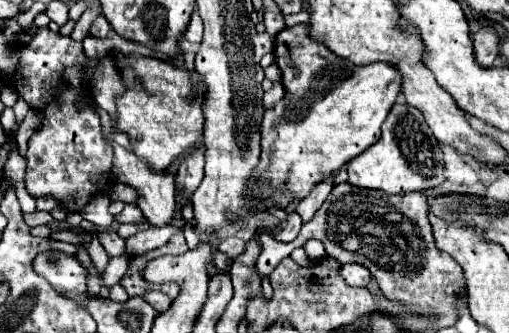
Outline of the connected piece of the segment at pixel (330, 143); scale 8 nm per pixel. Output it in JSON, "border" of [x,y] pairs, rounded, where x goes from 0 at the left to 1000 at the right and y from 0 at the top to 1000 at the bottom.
{"border":[[[583,72],[576,84],[556,84],[540,108],[540,150],[536,150],[536,162],[540,162],[540,186],[544,186],[544,198],[552,210],[552,252],[560,264],[560,288],[552,300],[544,300],[536,312],[536,324],[521,324],[521,342],[517,342],[517,360],[513,360],[513,456],[528,462],[528,498],[521,505],[521,517],[513,529],[505,529],[505,559],[525,571],[525,583],[517,583],[513,571],[509,571],[509,583],[501,583],[501,595],[509,601],[509,625],[505,631],[528,631],[528,625],[560,631],[576,601],[595,601],[615,571],[619,553],[627,553],[639,535],[662,523],[666,505],[674,505],[690,474],[697,474],[701,462],[721,450],[733,426],[741,426],[741,414],[749,408],[749,372],[760,354],[768,318],[776,312],[776,294],[788,282],[788,228],[780,222],[780,210],[772,210],[772,198],[760,198],[752,186],[737,186],[737,192],[725,192],[725,198],[694,198],[694,186],[686,186],[678,174],[662,174],[639,138],[627,138],[623,126],[615,126],[603,108],[603,78],[599,72]]]}

